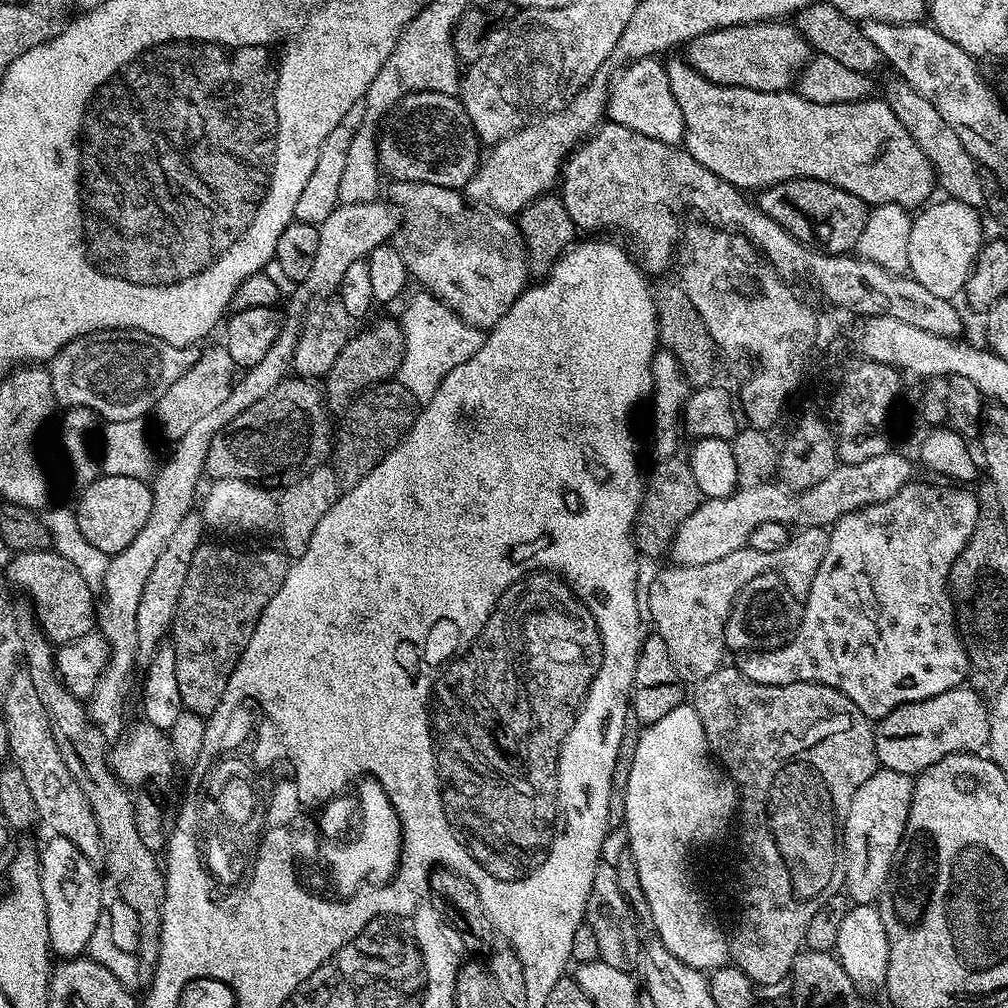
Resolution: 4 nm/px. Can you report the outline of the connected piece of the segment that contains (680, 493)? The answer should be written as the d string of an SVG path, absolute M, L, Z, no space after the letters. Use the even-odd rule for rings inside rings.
M677 454L665 460L653 463L652 473L649 471L644 485L644 499L640 502L640 509L636 515L634 525L634 539L636 551L641 557L660 556L672 547L672 539L682 526L682 522L701 502L698 482L694 482L694 474L690 474L690 466L683 455Z

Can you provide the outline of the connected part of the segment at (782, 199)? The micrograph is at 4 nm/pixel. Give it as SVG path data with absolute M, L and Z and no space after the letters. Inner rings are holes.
M810 178L778 182L763 189L759 196L758 207L766 218L774 218L799 244L830 256L848 254L857 247L870 213L869 205L854 194Z

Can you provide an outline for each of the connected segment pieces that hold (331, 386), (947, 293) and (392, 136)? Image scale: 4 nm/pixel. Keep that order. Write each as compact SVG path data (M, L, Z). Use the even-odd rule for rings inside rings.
M382 320L372 328L357 334L349 337L322 382L325 405L334 414L341 413L357 392L384 380L393 379L399 373L404 357L404 331L399 321Z
M951 198L942 200L925 205L913 217L908 239L909 273L926 290L933 291L940 298L952 300L963 291L985 236L979 214L981 211L977 207Z
M411 92L384 117L378 143L383 175L393 176L391 179L396 182L409 180L415 184L462 190L467 184L467 177L450 176L450 170L472 172L482 163L481 145L459 95Z

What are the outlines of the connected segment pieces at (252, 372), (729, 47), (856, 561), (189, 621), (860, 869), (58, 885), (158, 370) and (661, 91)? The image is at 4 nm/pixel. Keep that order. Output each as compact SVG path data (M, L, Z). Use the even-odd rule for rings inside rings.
M377 198L370 202L340 204L332 211L330 218L326 218L326 222L319 224L318 254L314 254L314 270L310 270L310 274L306 274L306 278L295 285L294 295L290 300L292 305L288 308L292 316L283 317L280 333L274 338L274 346L266 350L262 362L247 369L235 381L224 402L193 422L190 430L186 431L180 440L175 441L173 448L176 449L169 454L168 461L161 468L159 465L155 469L150 480L152 509L149 517L146 518L145 525L138 534L134 535L134 540L109 559L102 589L104 597L101 600L99 597L98 600L96 610L98 630L110 645L112 657L108 659L106 670L100 675L98 686L92 691L90 703L87 705L93 724L108 726L108 723L119 714L120 707L128 696L128 687L132 684L132 671L138 667L136 659L138 602L142 599L142 586L146 586L146 578L150 575L150 570L154 570L154 562L158 562L158 557L162 555L166 542L170 542L178 522L182 522L182 518L193 511L195 504L192 503L195 500L197 503L196 487L199 486L200 479L205 479L209 450L217 443L218 437L231 420L238 418L242 410L246 410L254 402L270 394L270 390L274 390L274 386L281 384L289 375L294 358L294 346L298 346L300 337L301 317L309 305L317 298L331 297L339 289L342 274L346 274L350 262L367 258L376 247L389 243L395 237L398 227L397 209L391 203L383 204L382 201L383 199Z
M762 20L759 24L739 24L698 34L686 45L688 65L710 82L763 92L787 92L808 65L810 49L795 23Z
M909 482L890 498L846 514L831 525L828 532L826 558L822 558L816 571L816 577L812 580L808 599L803 601L804 613L800 619L798 630L793 634L792 639L780 648L741 655L738 667L745 678L752 680L755 684L793 684L794 682L825 684L846 694L846 698L850 698L854 702L854 706L858 706L858 710L862 710L862 714L869 718L879 718L890 714L890 710L903 704L934 698L934 694L942 694L951 688L959 688L969 679L968 655L964 649L964 642L960 638L960 632L956 629L956 610L952 606L948 575L958 554L966 546L970 534L974 534L974 526L980 517L980 502L977 493L975 491L967 492L964 489L967 487L964 486L947 488L944 484L916 483Z
M199 548L194 558L190 558L190 570L186 570L182 598L178 598L178 610L170 633L170 643L174 646L178 694L182 694L187 711L207 718L218 706L218 702L222 702L222 690L226 690L226 682L230 682L230 674L234 674L234 666L238 666L246 646L250 646L250 638L254 638L254 630L264 618L270 598L278 594L289 567L286 553L281 556L276 556L276 553L260 553L260 556L245 557L223 549Z
M877 767L876 773L858 790L844 815L844 886L843 891L853 905L875 905L884 892L892 860L904 837L910 814L913 777L889 768Z
M52 836L49 839L49 844L42 848L42 879L44 882L44 897L46 898L46 906L48 907L48 943L53 953L57 952L57 957L60 958L76 958L81 955L87 949L88 940L94 933L95 923L98 922L98 918L102 911L102 900L100 904L100 876L96 873L97 865L91 860L87 860L85 856L78 850L78 846L74 846L74 842L70 842L66 838L61 836Z
M107 328L101 332L91 332L70 341L57 356L52 357L47 374L52 379L52 389L57 405L64 408L89 408L101 421L117 424L123 420L139 420L147 417L155 409L158 398L182 378L198 357L195 347L179 348L154 338L137 328Z
M655 57L631 62L609 85L607 117L616 124L645 134L655 141L679 145L684 139L685 122L677 99L670 90L667 67Z

